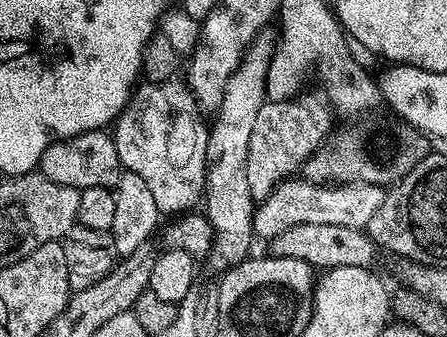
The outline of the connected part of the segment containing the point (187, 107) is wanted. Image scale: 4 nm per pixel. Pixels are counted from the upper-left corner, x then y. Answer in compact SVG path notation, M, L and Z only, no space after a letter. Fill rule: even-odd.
M171 80L162 83L143 81L136 93L122 109L112 126L116 152L120 156L123 167L129 173L140 176L144 184L148 184L148 192L152 192L152 200L156 200L159 215L178 216L190 212L194 206L203 201L206 189L206 143L208 141L207 123L202 123L203 115L200 107L190 93L190 87L182 80Z

